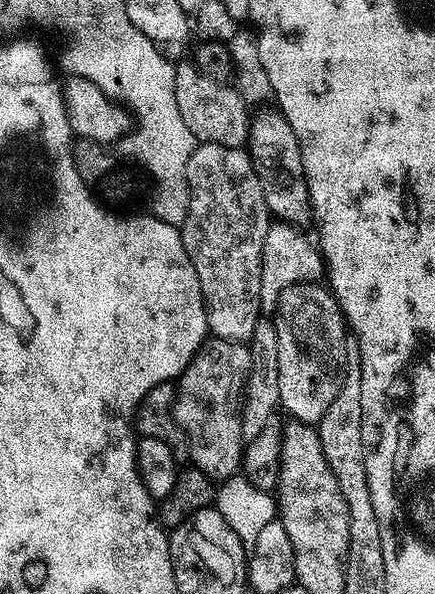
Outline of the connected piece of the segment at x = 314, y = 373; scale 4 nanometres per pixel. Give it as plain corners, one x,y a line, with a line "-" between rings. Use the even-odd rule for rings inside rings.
308,282
287,288
275,311
279,336
279,396
290,419
316,424
337,396
345,372
347,323
341,305
324,285

